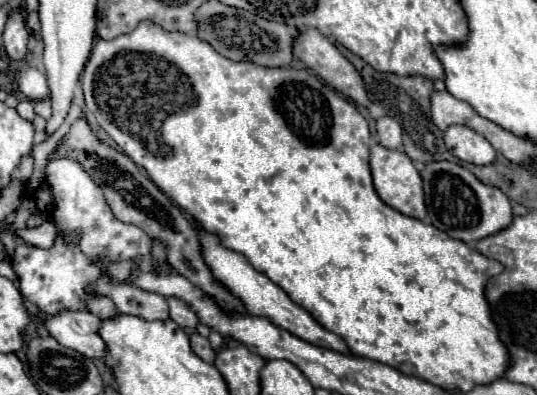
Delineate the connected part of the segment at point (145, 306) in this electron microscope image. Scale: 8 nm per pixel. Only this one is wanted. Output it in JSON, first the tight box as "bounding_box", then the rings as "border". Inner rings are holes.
{"bounding_box":[87,277,169,321],"border":[[[101,277],[95,283],[91,283],[87,291],[109,297],[121,313],[139,315],[147,321],[169,319],[169,307],[167,307],[167,301],[163,295],[153,295],[149,291],[141,291],[139,287],[133,287],[129,283],[117,285],[117,283],[111,283],[109,279]]]}

